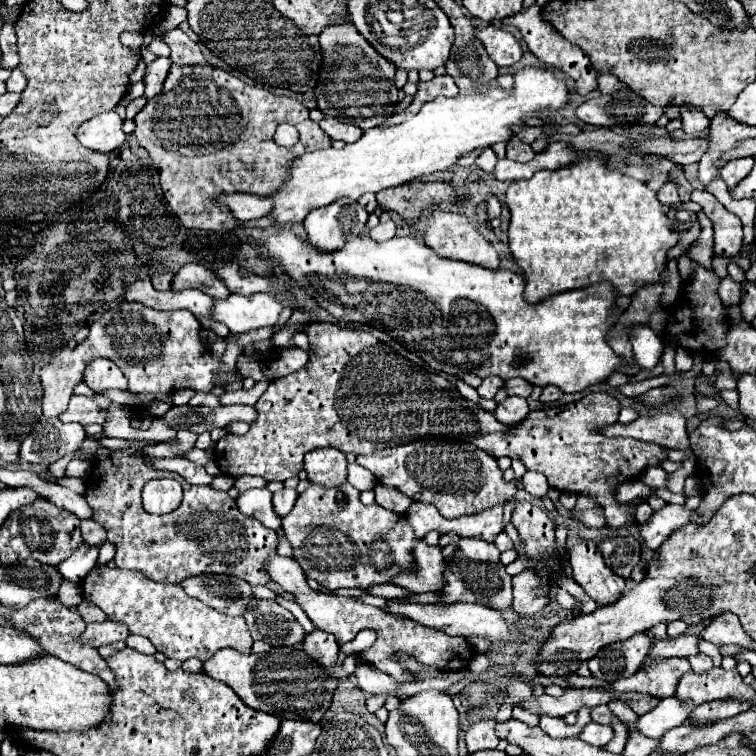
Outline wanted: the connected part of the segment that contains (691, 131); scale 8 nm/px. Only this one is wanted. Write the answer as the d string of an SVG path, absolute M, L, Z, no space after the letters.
M682 104L680 106L680 116L682 116L682 130L690 138L700 136L702 130L706 130L708 124L710 124L706 114L702 110L698 110L696 106L692 106L692 104Z

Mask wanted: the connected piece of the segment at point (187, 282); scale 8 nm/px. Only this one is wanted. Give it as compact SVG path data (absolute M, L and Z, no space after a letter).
M186 264L178 270L172 282L172 290L180 292L184 288L196 288L200 292L206 292L212 298L226 298L230 294L226 284L212 270L200 264Z

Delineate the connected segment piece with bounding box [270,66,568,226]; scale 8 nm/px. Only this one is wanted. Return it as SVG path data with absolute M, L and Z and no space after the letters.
M520 68L514 76L514 90L502 90L498 86L490 86L486 92L482 94L458 94L454 98L446 98L446 96L438 96L432 102L424 104L422 110L400 122L394 126L384 126L378 124L376 128L370 128L362 134L362 138L358 142L346 144L344 148L322 148L322 150L312 150L312 152L304 152L298 158L294 158L292 168L290 168L290 180L286 180L274 194L274 206L270 210L270 216L274 220L274 226L282 226L282 224L296 224L296 222L304 222L304 218L308 216L310 210L328 206L332 202L336 202L338 198L352 198L358 200L362 194L366 192L380 192L384 188L394 188L394 186L402 186L410 180L428 176L432 172L438 170L446 170L452 164L456 164L456 160L462 154L472 152L474 148L480 146L492 146L496 142L506 142L512 134L510 134L510 126L524 126L522 116L538 116L540 110L560 110L564 104L568 102L568 90L564 86L564 82L560 78L554 76L552 70L544 70L544 68Z

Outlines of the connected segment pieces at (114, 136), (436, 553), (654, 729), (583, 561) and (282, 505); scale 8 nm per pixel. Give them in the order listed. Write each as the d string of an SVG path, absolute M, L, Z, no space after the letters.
M112 110L86 120L82 128L76 130L76 138L82 146L108 154L124 144L126 134L122 130L122 118Z
M418 540L416 548L414 548L414 556L416 556L416 564L418 570L408 574L398 574L392 584L402 586L410 592L432 592L432 590L440 590L446 584L444 578L444 570L446 570L446 562L442 556L442 548L440 546L428 546L424 540Z
M664 698L660 700L660 704L648 712L638 716L636 720L636 728L648 736L648 738L662 738L662 734L666 734L670 728L676 728L678 724L682 724L694 710L694 702L682 702L678 698Z
M584 540L570 550L570 564L574 580L598 606L608 606L622 598L626 580L604 564L602 554L598 554L598 546L592 540Z
M278 490L274 496L272 496L272 506L274 506L274 514L284 518L296 504L296 498L298 498L298 492L296 490Z

